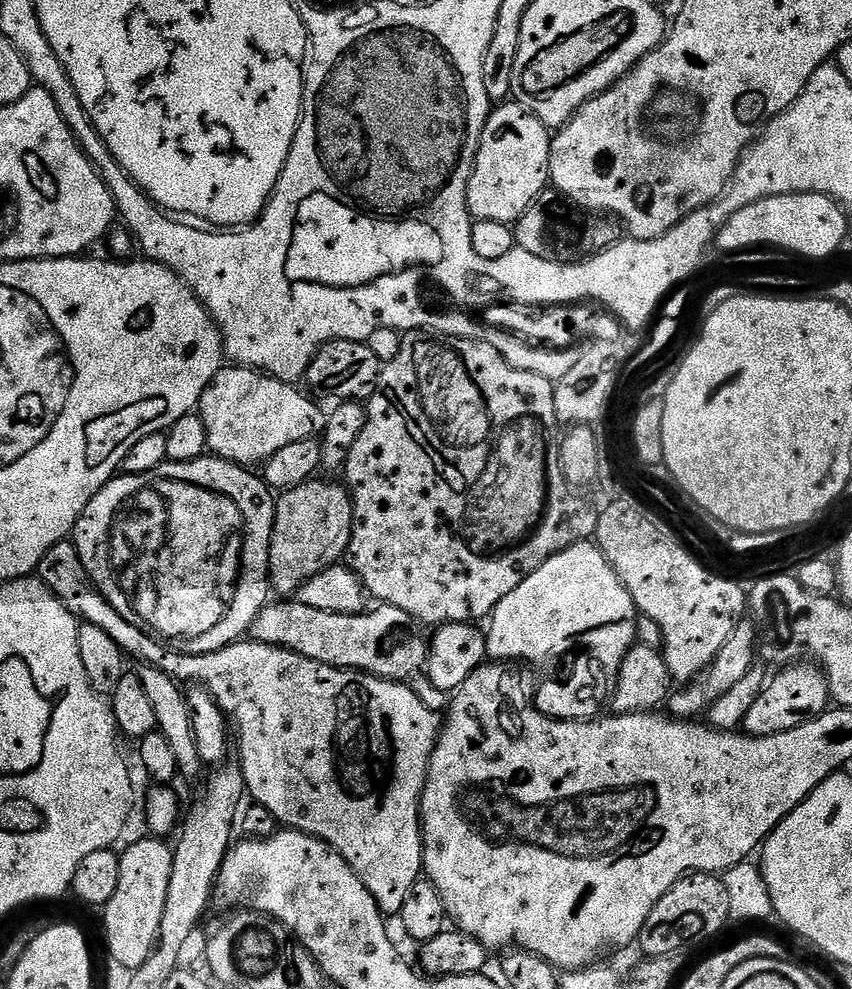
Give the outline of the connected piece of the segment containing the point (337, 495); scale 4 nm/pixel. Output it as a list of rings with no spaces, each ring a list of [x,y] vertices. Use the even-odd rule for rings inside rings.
[[[313,478],[283,493],[276,501],[276,517],[270,542],[268,579],[277,597],[292,598],[314,574],[341,563],[352,537],[352,498],[343,483],[323,484]]]

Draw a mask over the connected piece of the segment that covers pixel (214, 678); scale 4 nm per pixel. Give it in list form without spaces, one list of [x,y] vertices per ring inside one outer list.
[[[71,539],[58,542],[54,546],[50,546],[50,550],[46,550],[38,569],[38,579],[55,594],[58,602],[62,602],[62,606],[66,606],[66,610],[70,610],[70,614],[76,617],[77,621],[100,627],[113,642],[118,642],[118,646],[124,651],[125,657],[132,659],[133,656],[137,660],[137,665],[149,664],[158,670],[162,670],[162,674],[170,674],[170,678],[174,681],[196,680],[192,682],[207,688],[218,706],[224,711],[225,717],[234,721],[235,735],[236,732],[240,735],[238,763],[240,769],[244,771],[244,787],[247,795],[255,803],[261,804],[266,810],[270,810],[270,814],[274,814],[276,821],[283,825],[285,829],[305,832],[308,836],[317,836],[325,844],[329,844],[346,861],[350,866],[350,870],[354,870],[354,874],[358,874],[362,886],[366,886],[366,890],[370,890],[374,902],[385,917],[399,917],[402,906],[406,903],[406,898],[410,894],[410,889],[422,879],[424,870],[424,832],[420,828],[420,799],[428,777],[428,763],[432,757],[432,751],[436,748],[436,741],[440,738],[441,713],[427,708],[418,698],[415,690],[407,683],[399,680],[384,680],[380,676],[370,676],[366,672],[354,672],[347,668],[331,668],[322,662],[314,662],[302,654],[291,652],[288,648],[275,648],[269,644],[258,644],[251,638],[244,638],[237,643],[227,644],[222,650],[202,654],[201,656],[178,652],[175,648],[168,648],[161,640],[156,640],[148,632],[144,632],[138,626],[126,622],[126,618],[122,618],[122,614],[118,614],[118,610],[114,610],[114,606],[110,606],[108,599],[96,589],[92,579],[88,577],[88,571],[82,566],[82,558],[78,558],[78,550]]]

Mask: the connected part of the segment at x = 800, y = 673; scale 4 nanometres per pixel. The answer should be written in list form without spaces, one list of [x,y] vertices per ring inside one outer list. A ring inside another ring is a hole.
[[[796,662],[785,667],[776,677],[767,681],[758,702],[750,706],[750,714],[746,714],[742,728],[750,736],[773,736],[786,730],[794,730],[807,720],[829,711],[828,677],[817,665],[811,662]]]

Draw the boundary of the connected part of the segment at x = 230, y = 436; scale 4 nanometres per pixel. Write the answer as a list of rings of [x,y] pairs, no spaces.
[[[221,367],[214,382],[206,386],[198,405],[202,426],[206,426],[208,452],[232,464],[260,466],[293,442],[310,440],[323,433],[325,409],[320,409],[311,395],[298,389],[296,384],[283,384],[255,368]]]

